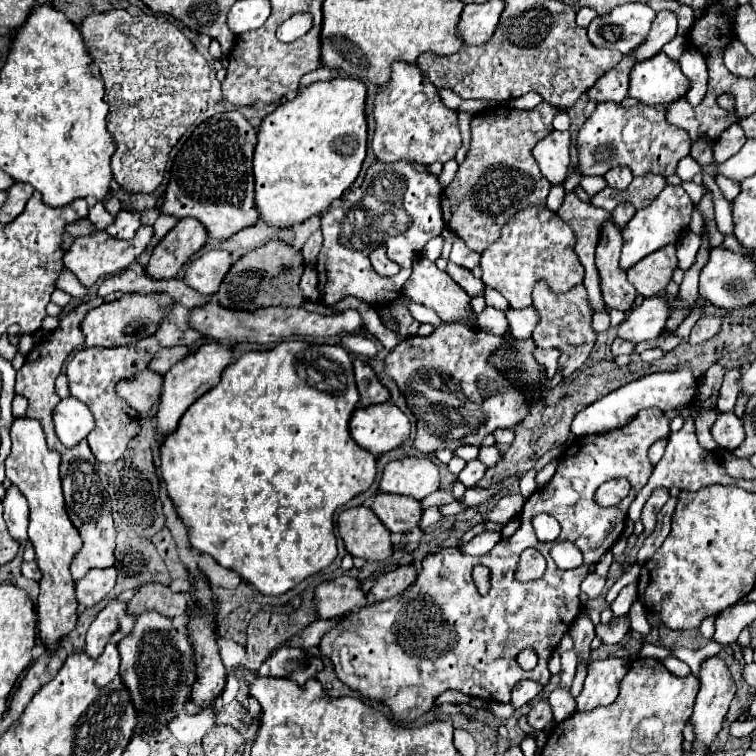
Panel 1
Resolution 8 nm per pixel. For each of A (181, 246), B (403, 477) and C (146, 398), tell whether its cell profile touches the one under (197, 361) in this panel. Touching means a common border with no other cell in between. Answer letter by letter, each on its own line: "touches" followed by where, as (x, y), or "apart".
A: apart
B: apart
C: touches (161, 387)

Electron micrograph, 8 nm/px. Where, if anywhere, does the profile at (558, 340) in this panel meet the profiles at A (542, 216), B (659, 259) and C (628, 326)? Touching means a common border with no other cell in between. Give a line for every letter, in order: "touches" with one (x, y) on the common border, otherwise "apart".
A: touches (551, 289)
B: apart
C: apart

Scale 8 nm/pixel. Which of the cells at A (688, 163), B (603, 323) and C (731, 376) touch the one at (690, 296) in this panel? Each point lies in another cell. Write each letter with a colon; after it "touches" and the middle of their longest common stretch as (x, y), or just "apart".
A: apart
B: apart
C: apart

